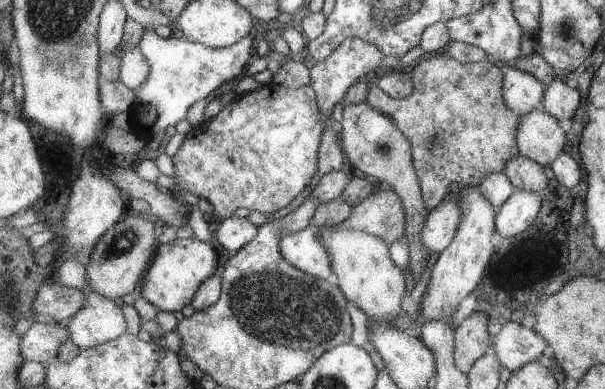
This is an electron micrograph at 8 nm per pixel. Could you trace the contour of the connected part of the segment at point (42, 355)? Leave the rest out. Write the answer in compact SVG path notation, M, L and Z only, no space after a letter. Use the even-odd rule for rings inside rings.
M34 322L21 335L21 349L26 360L35 360L48 364L58 357L61 346L72 339L67 322L40 323Z

